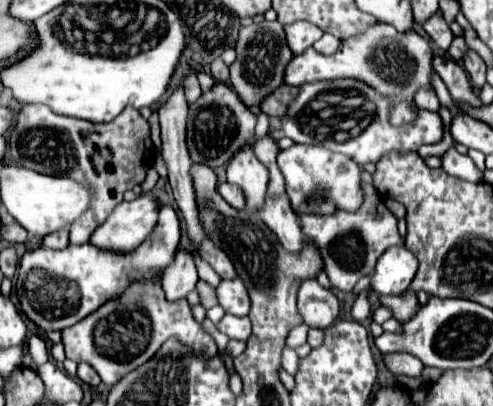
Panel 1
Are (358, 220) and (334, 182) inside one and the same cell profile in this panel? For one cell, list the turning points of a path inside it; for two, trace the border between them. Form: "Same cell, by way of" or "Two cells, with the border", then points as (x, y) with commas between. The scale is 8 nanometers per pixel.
Two cells, with the border (299, 215), (304, 212), (330, 215), (337, 211), (337, 209), (348, 212), (356, 211), (362, 203), (362, 182)

